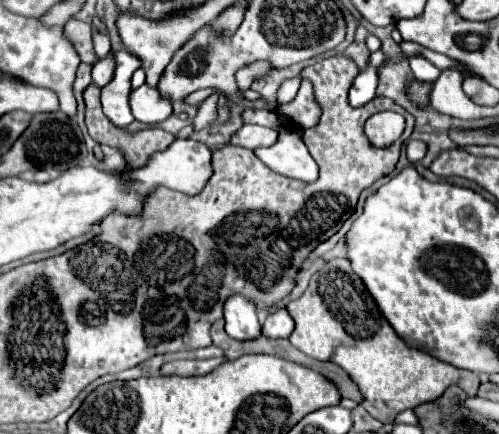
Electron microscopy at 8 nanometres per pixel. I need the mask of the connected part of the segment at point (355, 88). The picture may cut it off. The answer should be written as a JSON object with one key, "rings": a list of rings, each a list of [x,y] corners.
{"rings":[[[379,52],[369,56],[367,66],[355,76],[351,88],[349,88],[349,104],[351,106],[365,106],[369,100],[375,98],[375,88],[377,88],[377,68],[381,66]]]}

